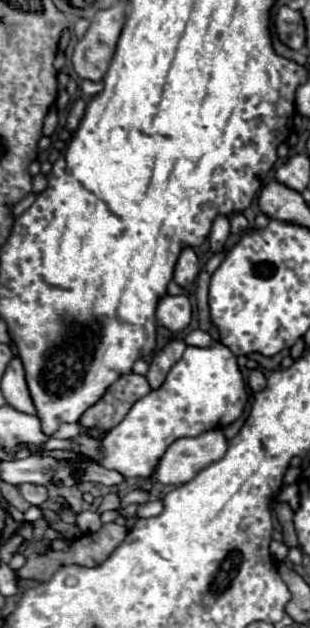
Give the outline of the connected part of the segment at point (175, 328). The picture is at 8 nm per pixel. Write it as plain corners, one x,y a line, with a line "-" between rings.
166,294
156,308
156,318
162,326
166,326
170,332
180,332
184,330
190,320
192,320
192,306
190,300
180,294
180,296
170,296

